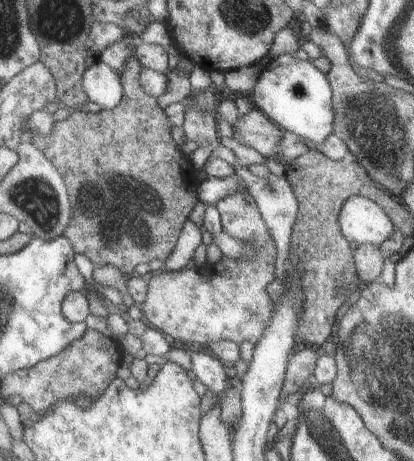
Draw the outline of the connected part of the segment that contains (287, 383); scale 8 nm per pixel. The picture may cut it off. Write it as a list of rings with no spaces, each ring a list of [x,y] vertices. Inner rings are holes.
[[[301,346],[295,356],[289,358],[287,364],[287,378],[283,380],[283,400],[297,392],[307,380],[311,380],[315,366],[317,366],[319,350],[311,350],[311,346]]]

